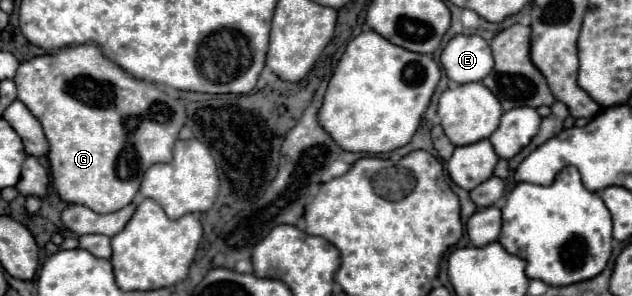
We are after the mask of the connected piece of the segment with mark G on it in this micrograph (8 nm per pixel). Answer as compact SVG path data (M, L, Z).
M74 45L52 55L40 55L20 63L16 77L18 99L42 123L50 143L52 185L68 203L86 205L96 213L114 213L134 201L144 171L154 163L168 163L178 133L186 123L186 107L164 87L130 77L114 65L98 45Z

